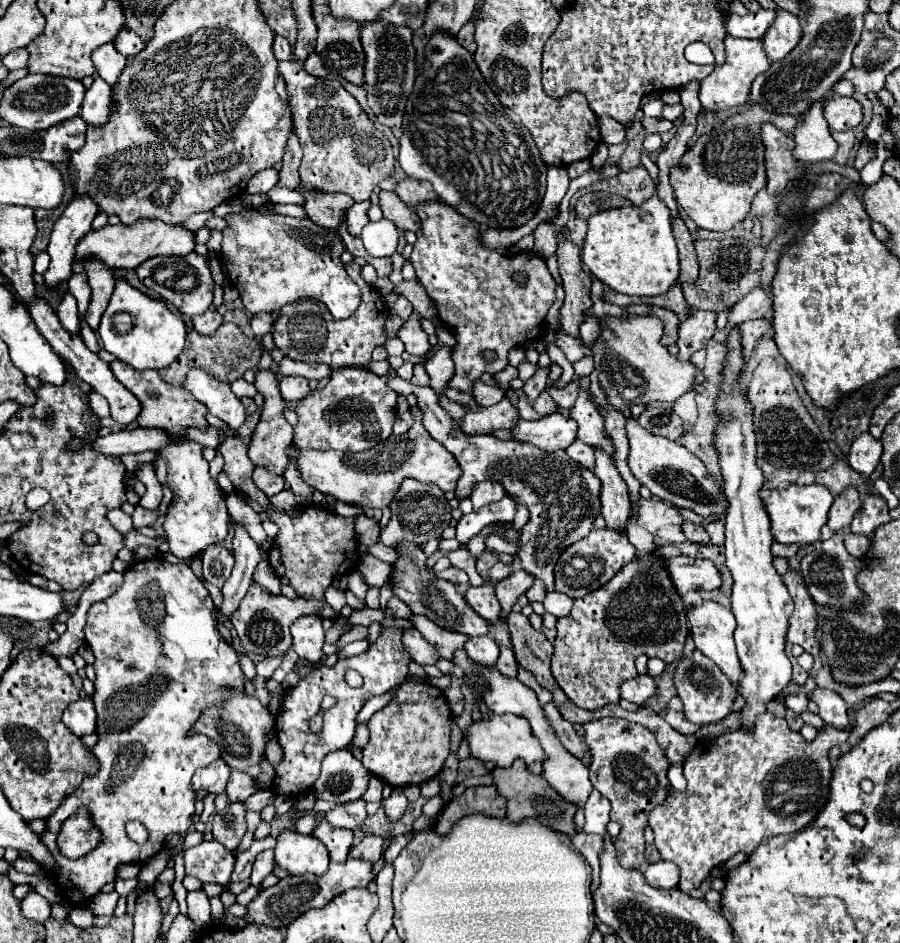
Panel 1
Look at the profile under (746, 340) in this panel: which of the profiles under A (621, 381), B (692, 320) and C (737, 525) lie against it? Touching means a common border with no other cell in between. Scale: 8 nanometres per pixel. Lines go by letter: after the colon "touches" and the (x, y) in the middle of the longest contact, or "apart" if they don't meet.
A: apart
B: apart
C: touches (739, 343)

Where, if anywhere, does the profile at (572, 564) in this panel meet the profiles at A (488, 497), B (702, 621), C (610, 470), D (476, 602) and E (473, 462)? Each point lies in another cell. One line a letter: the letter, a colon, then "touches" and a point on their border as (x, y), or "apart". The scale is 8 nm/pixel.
A: apart
B: apart
C: touches (615, 529)
D: apart
E: touches (563, 552)

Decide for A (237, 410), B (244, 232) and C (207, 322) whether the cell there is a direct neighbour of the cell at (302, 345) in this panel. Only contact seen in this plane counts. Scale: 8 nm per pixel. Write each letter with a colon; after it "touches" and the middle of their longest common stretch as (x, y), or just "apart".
A: apart
B: touches (324, 303)
C: apart

